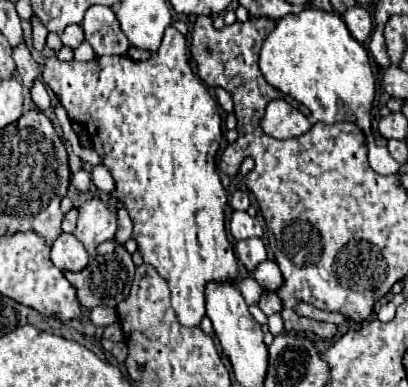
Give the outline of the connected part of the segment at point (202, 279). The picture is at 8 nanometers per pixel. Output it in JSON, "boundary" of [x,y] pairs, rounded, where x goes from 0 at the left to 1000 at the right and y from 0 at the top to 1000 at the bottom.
{"boundary":[[[424,62],[409,67],[404,78],[404,98],[395,109],[395,124],[355,160],[326,160],[316,145],[233,145],[218,160],[145,160],[135,145],[120,150],[105,171],[100,186],[105,217],[130,233],[130,243],[145,253],[150,274],[164,284],[164,300],[199,320],[203,336],[218,351],[223,382],[252,408],[252,429],[262,429],[262,439],[272,444],[277,465],[282,465],[282,491],[277,491],[277,527],[292,532],[306,527],[306,537],[316,543],[316,558],[326,568],[326,615],[336,620],[341,651],[350,656],[350,677],[370,682],[414,734],[419,744],[419,780],[424,780],[424,801],[439,822],[439,832],[449,842],[488,842],[493,822],[502,817],[502,770],[498,770],[498,744],[502,729],[512,724],[581,724],[586,718],[586,677],[576,667],[576,651],[566,641],[566,630],[556,625],[556,605],[551,605],[551,527],[556,527],[556,496],[542,481],[542,460],[532,450],[532,429],[527,429],[527,403],[542,372],[542,295],[532,279],[532,264],[522,258],[522,248],[507,238],[507,227],[493,217],[493,207],[473,191],[468,165],[463,165],[463,145],[458,145],[458,103],[444,83],[434,83],[434,72]]]}

